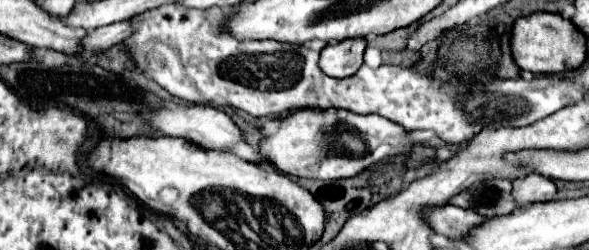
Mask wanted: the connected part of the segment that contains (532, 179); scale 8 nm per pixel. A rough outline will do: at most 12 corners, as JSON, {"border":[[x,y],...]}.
{"border":[[530,173],[512,181],[518,205],[552,201],[556,185],[548,177]]}

